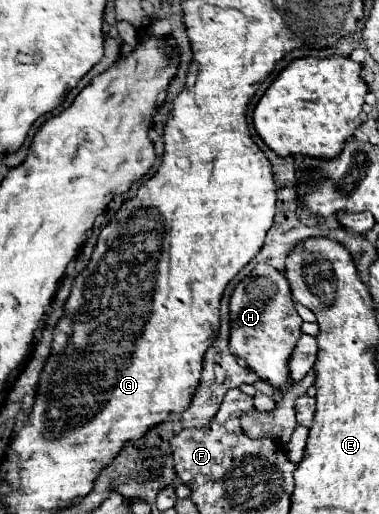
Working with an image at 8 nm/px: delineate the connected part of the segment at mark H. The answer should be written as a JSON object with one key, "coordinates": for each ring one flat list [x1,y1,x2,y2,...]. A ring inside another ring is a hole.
{"coordinates":[[258,264,252,274,238,282,230,296,230,352,242,358,256,376,272,388,290,384,290,356,302,336,302,318,294,310,286,276,268,264]]}

